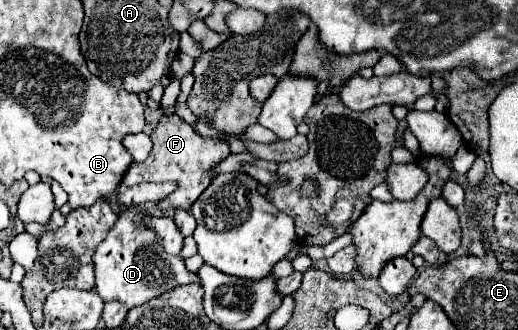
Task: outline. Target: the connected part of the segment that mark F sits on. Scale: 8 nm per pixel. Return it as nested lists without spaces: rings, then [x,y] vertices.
[[[179,116],[161,118],[149,138],[153,142],[153,150],[151,150],[149,158],[143,164],[131,166],[131,170],[123,178],[123,184],[135,186],[141,182],[177,182],[179,190],[173,192],[167,200],[159,202],[159,206],[163,210],[167,210],[167,208],[189,210],[191,204],[205,192],[205,188],[213,180],[215,174],[211,172],[211,168],[217,166],[219,162],[223,162],[231,154],[231,148],[225,140],[201,138],[201,134],[191,130],[191,126],[185,120],[181,120]]]

